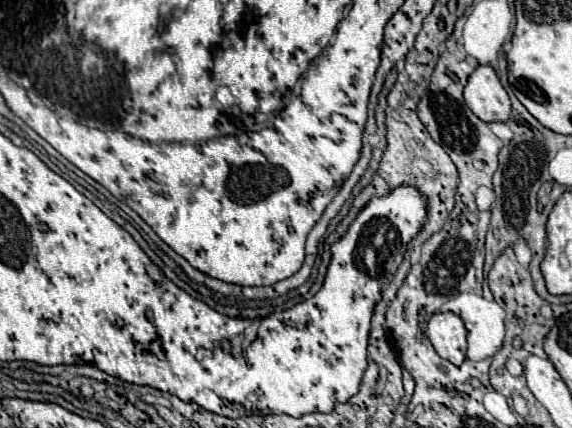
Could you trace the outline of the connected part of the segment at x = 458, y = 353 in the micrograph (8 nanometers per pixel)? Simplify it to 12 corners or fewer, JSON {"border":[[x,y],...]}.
{"border":[[437,312],[427,322],[435,352],[461,364],[467,330],[453,312]]}

